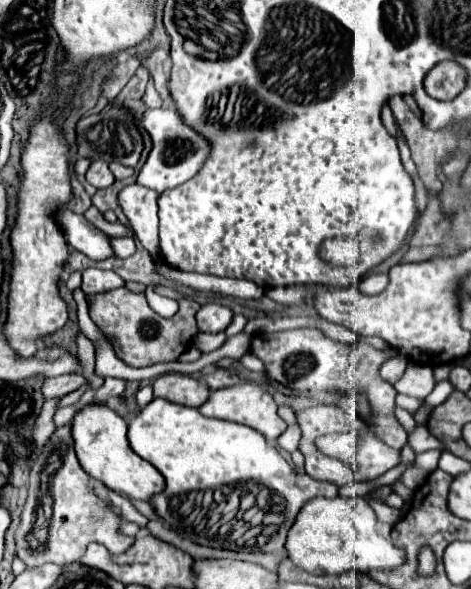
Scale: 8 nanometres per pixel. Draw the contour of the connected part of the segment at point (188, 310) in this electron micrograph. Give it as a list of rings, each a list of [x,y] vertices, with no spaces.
[[[118,287],[112,291],[104,291],[98,295],[90,295],[90,317],[100,327],[106,337],[114,337],[118,343],[118,357],[130,367],[148,367],[154,363],[174,361],[180,353],[184,353],[198,333],[196,327],[196,311],[198,303],[194,299],[180,299],[178,313],[170,319],[154,313],[146,301],[144,293],[132,293],[126,287]]]

